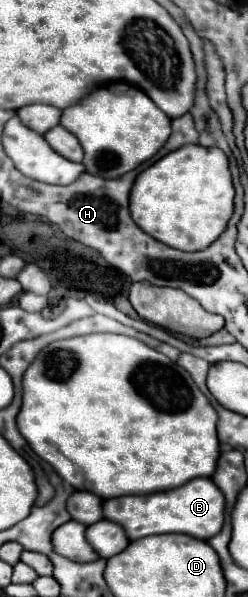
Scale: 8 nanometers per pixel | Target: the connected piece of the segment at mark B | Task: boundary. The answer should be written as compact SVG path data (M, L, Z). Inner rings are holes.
M192 479L182 487L160 491L152 495L128 495L104 501L104 517L122 525L130 537L130 541L148 537L148 535L162 535L162 533L186 533L196 539L208 541L214 537L224 525L224 509L226 499L224 493L212 483L212 479Z

